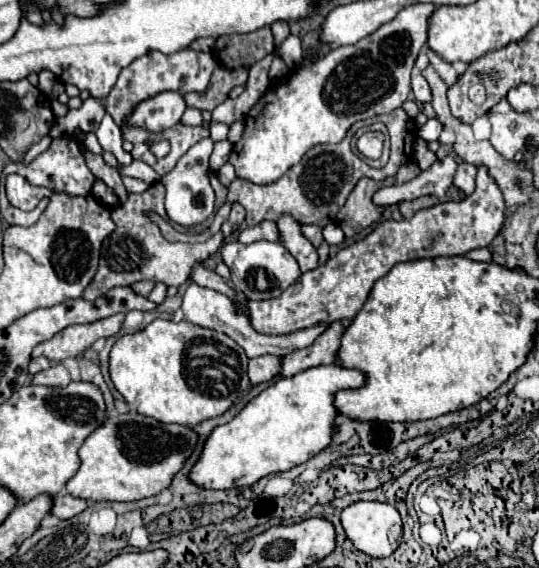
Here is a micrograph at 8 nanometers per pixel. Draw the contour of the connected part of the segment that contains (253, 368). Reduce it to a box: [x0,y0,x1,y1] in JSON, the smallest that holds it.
[248,355,282,385]

